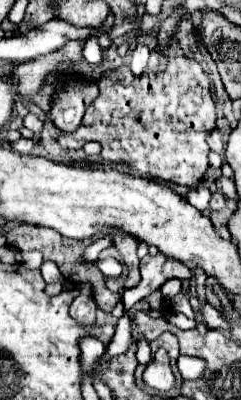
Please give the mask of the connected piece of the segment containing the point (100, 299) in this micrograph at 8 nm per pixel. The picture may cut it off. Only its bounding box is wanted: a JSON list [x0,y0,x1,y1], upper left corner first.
[29,225,121,313]

